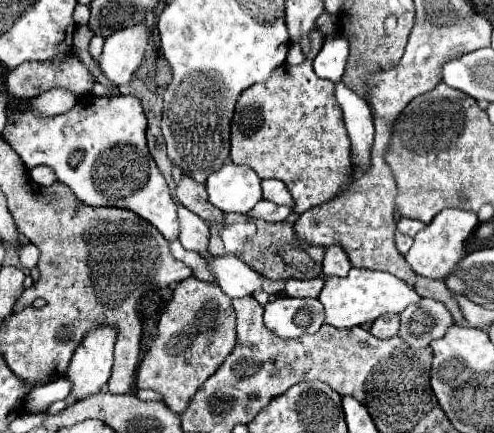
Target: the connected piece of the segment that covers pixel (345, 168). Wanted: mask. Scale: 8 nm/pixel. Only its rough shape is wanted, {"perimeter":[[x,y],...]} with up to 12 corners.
{"perimeter":[[311,57],[247,88],[231,160],[279,178],[295,214],[351,174],[333,82]]}

